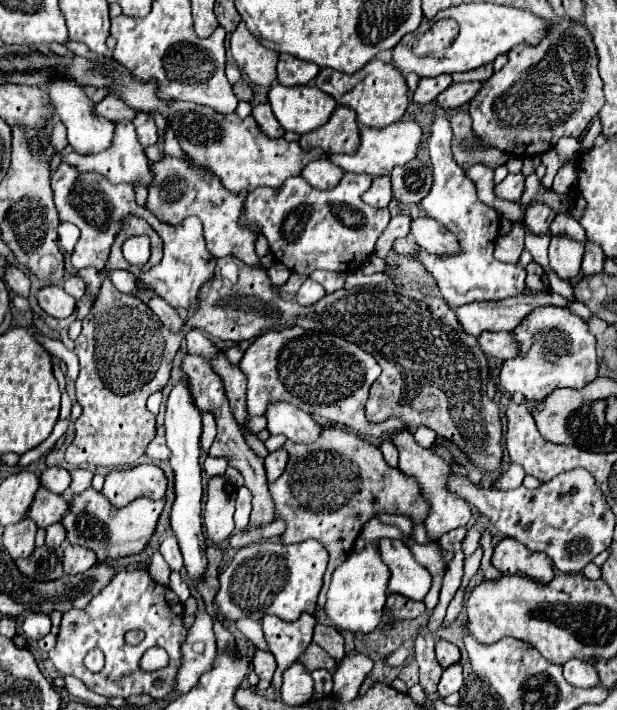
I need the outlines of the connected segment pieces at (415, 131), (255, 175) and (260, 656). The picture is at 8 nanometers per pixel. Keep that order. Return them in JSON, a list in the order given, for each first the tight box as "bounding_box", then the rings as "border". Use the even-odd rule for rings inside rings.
[{"bounding_box":[330,120,422,176],"border":[[[400,120],[394,122],[392,126],[386,126],[382,130],[374,130],[374,128],[362,128],[360,130],[362,136],[362,144],[360,150],[356,154],[334,154],[330,160],[344,168],[346,172],[356,172],[356,174],[368,174],[368,176],[384,176],[390,174],[392,168],[396,166],[406,166],[410,160],[416,158],[420,140],[422,140],[422,128],[418,122],[414,120]]]},{"bounding_box":[170,102,322,192],"border":[[[174,102],[170,106],[170,126],[182,146],[198,164],[208,166],[230,192],[248,190],[252,192],[258,186],[280,188],[286,178],[298,176],[302,168],[320,158],[322,150],[304,152],[298,142],[286,142],[284,138],[266,136],[252,116],[238,118],[238,114],[218,114],[208,106],[200,106],[194,102]],[[208,128],[216,128],[216,138],[206,138]]]},{"bounding_box":[252,648,276,680],"border":[[[256,648],[254,652],[254,658],[252,658],[252,664],[254,664],[254,672],[262,678],[262,680],[272,680],[272,674],[276,670],[276,662],[274,662],[274,654],[268,652],[268,650],[260,650]]]}]

